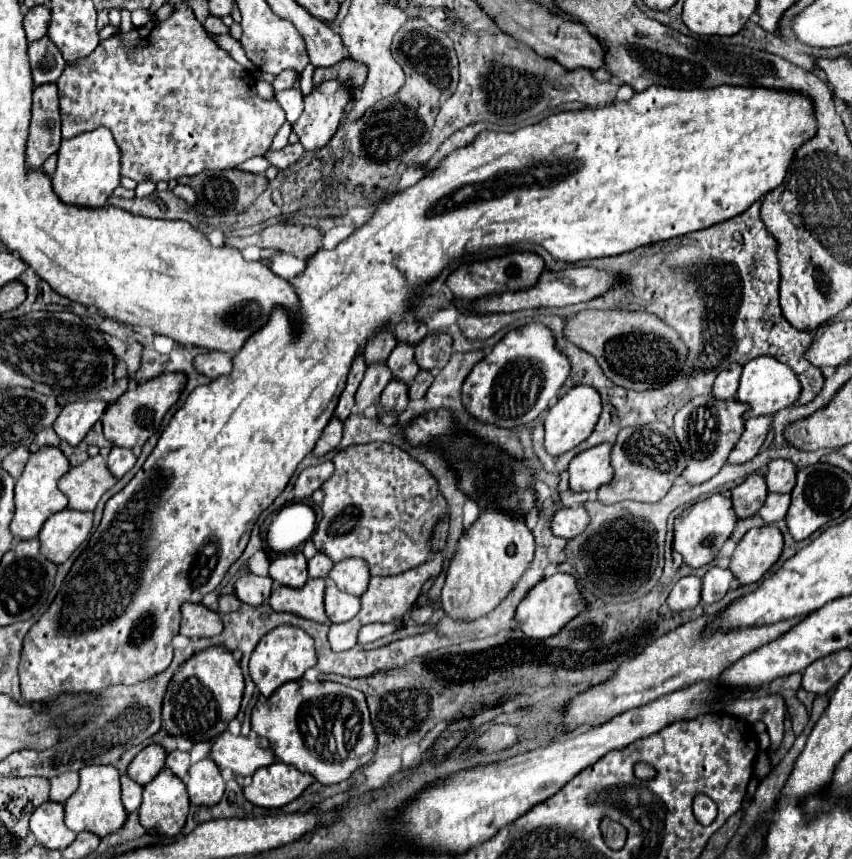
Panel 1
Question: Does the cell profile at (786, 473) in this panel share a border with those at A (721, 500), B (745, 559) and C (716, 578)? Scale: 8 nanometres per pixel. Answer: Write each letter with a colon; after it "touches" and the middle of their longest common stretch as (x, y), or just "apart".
A: apart
B: apart
C: apart

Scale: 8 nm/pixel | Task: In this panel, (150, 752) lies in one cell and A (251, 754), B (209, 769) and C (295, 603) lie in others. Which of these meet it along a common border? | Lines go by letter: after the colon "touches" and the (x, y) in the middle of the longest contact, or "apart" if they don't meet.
A: apart
B: apart
C: apart

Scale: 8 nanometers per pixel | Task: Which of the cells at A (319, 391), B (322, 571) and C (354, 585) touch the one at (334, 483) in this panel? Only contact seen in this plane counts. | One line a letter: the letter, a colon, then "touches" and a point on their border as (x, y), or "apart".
A: apart
B: touches (326, 555)
C: touches (356, 558)

